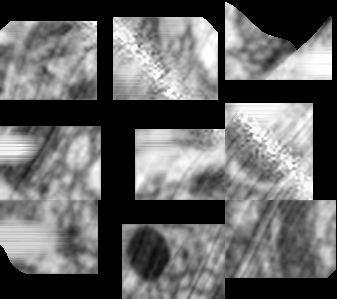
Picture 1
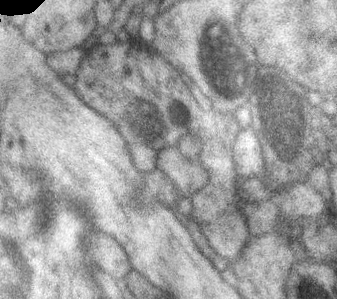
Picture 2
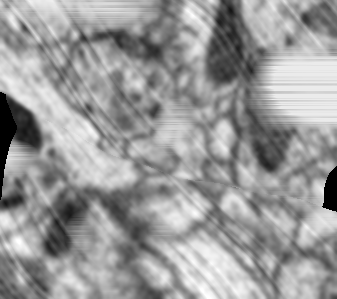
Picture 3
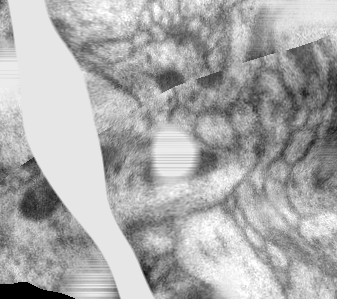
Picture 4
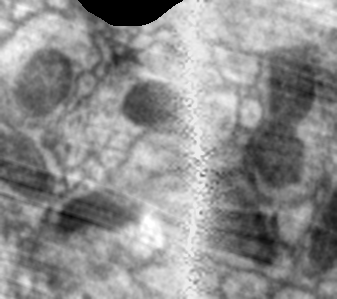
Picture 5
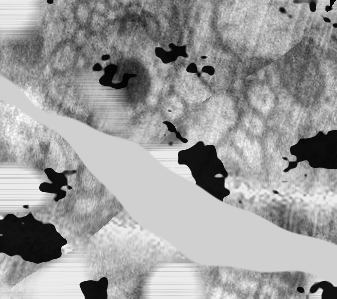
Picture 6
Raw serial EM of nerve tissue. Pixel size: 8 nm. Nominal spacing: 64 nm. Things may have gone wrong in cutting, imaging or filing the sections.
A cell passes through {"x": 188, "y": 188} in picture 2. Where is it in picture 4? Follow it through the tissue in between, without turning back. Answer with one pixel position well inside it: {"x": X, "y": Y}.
{"x": 218, "y": 130}

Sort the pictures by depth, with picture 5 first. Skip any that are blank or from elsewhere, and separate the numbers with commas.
5, 1, 6, 4, 3, 2

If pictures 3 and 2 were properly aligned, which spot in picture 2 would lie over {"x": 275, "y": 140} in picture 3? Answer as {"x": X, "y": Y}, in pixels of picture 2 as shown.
{"x": 291, "y": 138}

